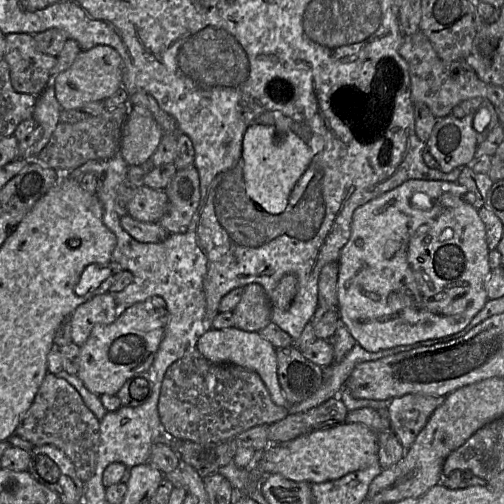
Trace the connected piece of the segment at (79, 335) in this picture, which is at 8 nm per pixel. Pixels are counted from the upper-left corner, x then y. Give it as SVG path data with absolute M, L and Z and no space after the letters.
M111 293L93 296L70 316L72 342L81 347L96 324L111 324L119 315L120 308Z

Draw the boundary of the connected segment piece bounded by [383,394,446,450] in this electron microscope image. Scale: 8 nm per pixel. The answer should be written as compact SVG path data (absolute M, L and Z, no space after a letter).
M406 394L391 400L383 400L389 401L386 409L391 428L405 450L413 444L432 413L443 404L445 397Z

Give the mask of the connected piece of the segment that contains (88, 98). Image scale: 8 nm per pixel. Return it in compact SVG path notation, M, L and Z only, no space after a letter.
M97 45L81 51L73 64L52 79L55 96L62 110L80 110L89 102L103 102L122 87L123 62L112 47Z

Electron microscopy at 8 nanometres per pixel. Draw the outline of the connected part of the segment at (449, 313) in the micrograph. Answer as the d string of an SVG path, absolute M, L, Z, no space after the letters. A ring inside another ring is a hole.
M411 179L354 211L350 238L338 260L338 313L366 351L378 352L458 333L486 304L490 250L478 210L464 200L467 192L457 182ZM446 228L453 230L453 236L440 241L439 235Z

